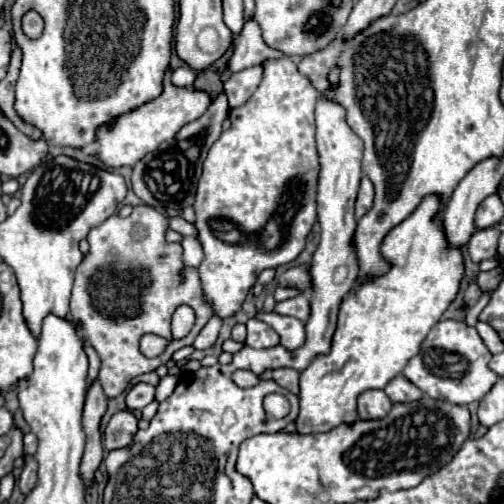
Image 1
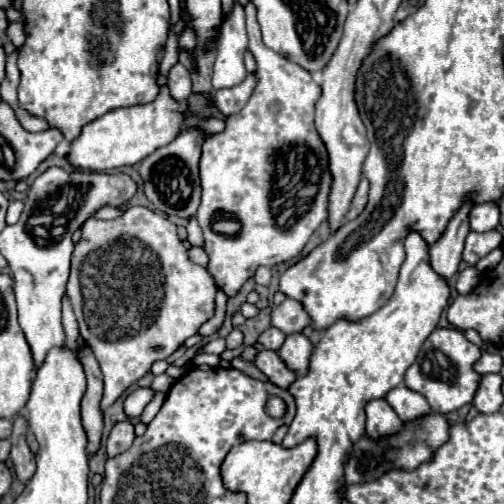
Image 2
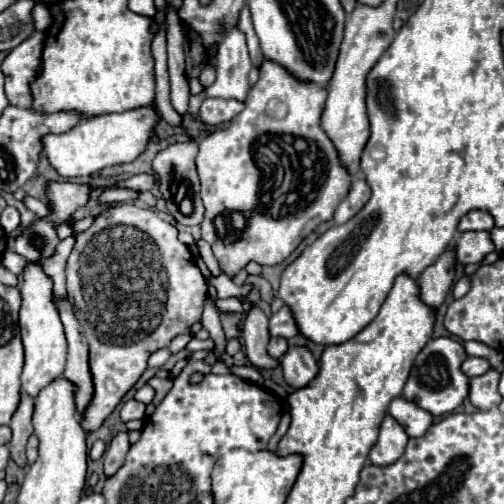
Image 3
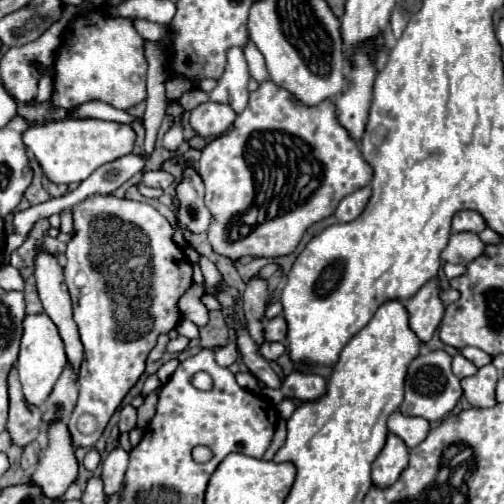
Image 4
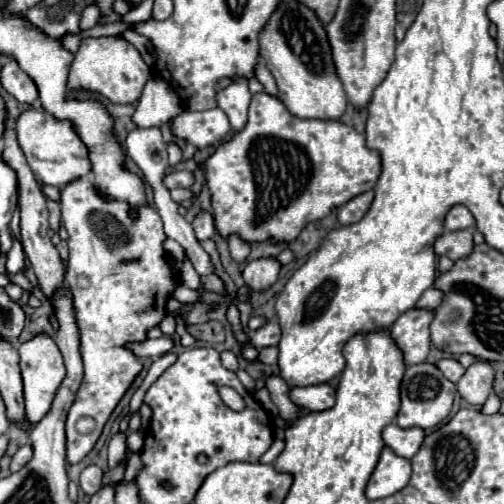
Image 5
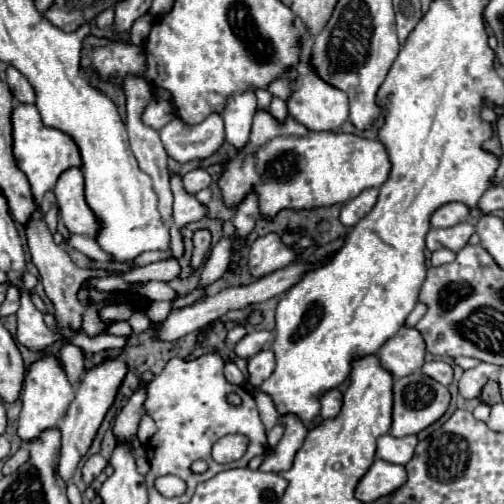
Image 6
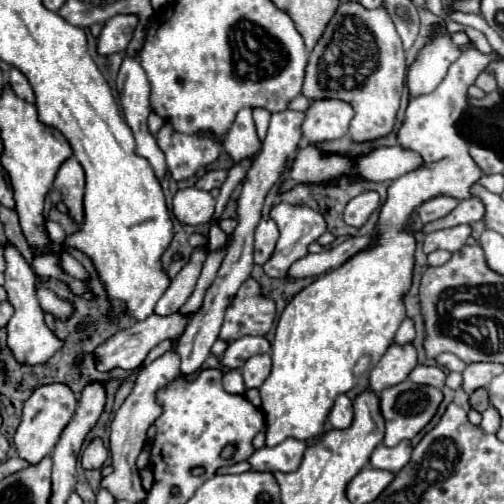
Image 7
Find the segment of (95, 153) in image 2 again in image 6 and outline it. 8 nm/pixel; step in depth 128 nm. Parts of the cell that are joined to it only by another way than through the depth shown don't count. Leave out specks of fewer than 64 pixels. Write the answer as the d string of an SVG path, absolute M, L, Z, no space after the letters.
M18 104L12 110L10 120L12 120L12 152L14 152L16 166L26 174L32 190L32 200L36 206L40 206L42 196L54 188L60 174L72 166L82 164L78 146L72 142L68 134L44 126L34 104Z

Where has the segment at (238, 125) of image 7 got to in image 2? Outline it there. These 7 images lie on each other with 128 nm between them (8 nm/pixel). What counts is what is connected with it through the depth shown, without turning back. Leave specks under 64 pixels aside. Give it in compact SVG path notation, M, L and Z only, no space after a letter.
M236 2L232 14L224 20L218 40L218 54L214 62L212 88L234 88L246 78L244 54L248 50L248 36L244 26L244 8Z

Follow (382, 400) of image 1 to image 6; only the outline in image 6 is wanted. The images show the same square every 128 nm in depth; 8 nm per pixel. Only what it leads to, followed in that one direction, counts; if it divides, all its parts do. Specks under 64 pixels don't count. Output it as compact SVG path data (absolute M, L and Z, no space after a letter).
M380 458L374 460L374 464L368 468L368 472L362 476L362 480L356 486L356 498L360 502L374 502L382 496L392 494L396 488L400 488L406 482L406 470L398 464L388 464Z

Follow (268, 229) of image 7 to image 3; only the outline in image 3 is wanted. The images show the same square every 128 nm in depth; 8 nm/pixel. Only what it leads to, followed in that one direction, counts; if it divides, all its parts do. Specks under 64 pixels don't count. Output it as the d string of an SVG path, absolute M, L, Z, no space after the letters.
M252 304L252 308L248 310L242 336L244 336L244 342L246 342L248 360L256 368L274 368L278 364L278 360L268 356L268 352L266 352L266 342L270 340L268 316L256 304Z

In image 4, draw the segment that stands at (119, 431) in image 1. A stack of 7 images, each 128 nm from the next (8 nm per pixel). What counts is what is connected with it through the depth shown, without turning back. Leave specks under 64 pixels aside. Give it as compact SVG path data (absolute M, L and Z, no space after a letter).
M116 446L110 456L102 462L102 480L104 480L104 494L106 494L106 502L120 490L122 482L124 482L124 474L128 468L128 454Z

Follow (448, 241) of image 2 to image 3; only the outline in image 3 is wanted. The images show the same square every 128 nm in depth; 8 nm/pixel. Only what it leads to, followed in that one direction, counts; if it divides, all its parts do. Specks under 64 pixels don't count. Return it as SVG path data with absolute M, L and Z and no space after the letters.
M448 248L432 266L428 266L420 278L418 278L418 290L420 300L430 306L432 310L438 310L452 286L454 280L454 250Z

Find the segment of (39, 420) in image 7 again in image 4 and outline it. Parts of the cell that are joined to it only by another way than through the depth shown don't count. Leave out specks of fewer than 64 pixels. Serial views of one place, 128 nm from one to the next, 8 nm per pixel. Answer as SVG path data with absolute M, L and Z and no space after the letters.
M46 314L26 316L16 368L18 368L20 382L24 388L24 398L28 400L28 404L42 406L46 402L46 398L50 396L50 392L52 392L58 376L62 374L66 362L68 362L68 358L64 354L64 344L60 340L56 324L52 324L52 320Z

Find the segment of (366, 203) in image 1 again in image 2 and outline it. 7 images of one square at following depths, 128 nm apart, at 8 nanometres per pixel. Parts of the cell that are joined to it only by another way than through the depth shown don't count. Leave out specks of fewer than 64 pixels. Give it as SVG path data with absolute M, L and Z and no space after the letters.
M362 178L360 184L358 184L358 188L356 188L356 194L352 198L352 206L350 206L348 214L346 214L346 220L354 220L364 210L366 202L368 202L368 180Z

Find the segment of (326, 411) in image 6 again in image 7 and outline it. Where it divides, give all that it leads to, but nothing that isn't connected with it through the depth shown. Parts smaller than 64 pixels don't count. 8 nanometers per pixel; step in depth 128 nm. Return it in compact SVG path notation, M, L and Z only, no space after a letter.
M340 394L340 396L336 398L334 408L332 408L328 420L330 420L330 424L332 424L334 428L340 428L340 430L350 428L352 420L354 420L354 406L352 406L352 400L350 400L346 394Z

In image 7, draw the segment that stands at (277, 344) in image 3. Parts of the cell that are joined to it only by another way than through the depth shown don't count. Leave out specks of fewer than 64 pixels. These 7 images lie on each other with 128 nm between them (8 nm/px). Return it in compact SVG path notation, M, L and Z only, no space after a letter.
M258 354L252 356L244 366L242 366L242 376L244 376L244 384L246 388L260 388L260 384L268 378L272 370L272 360L270 354Z

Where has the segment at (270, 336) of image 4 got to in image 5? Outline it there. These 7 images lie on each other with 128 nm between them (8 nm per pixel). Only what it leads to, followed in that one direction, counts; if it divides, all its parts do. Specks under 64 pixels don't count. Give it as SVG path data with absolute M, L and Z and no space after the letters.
M276 320L266 322L262 328L258 328L256 332L250 334L250 344L256 350L262 350L266 346L276 346L280 342L280 326Z

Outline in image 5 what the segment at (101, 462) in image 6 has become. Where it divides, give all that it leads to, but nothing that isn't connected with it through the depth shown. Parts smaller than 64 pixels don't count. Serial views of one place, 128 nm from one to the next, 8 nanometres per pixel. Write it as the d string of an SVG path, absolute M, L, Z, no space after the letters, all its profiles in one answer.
M86 466L80 474L80 488L84 490L84 494L92 496L100 490L100 482L102 482L102 470L98 466Z

